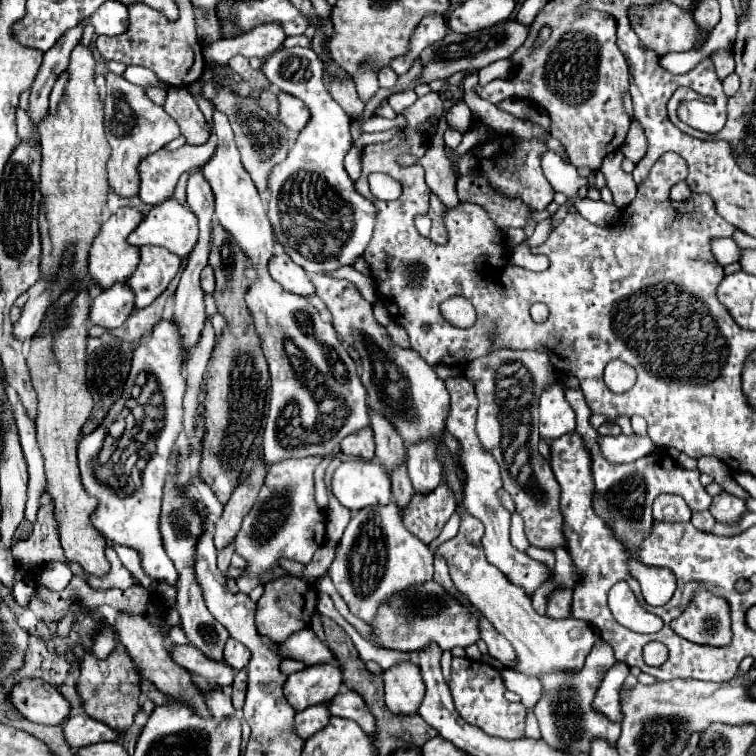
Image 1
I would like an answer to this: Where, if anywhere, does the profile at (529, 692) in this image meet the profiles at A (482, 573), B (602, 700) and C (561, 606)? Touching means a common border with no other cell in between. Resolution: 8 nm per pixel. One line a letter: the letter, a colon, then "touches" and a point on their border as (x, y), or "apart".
A: touches (527, 674)
B: apart
C: apart

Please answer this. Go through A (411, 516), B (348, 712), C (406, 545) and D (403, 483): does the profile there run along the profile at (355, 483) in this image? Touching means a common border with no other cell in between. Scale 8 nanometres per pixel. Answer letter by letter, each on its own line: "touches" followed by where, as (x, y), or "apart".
A: apart
B: apart
C: touches (373, 505)
D: touches (390, 488)

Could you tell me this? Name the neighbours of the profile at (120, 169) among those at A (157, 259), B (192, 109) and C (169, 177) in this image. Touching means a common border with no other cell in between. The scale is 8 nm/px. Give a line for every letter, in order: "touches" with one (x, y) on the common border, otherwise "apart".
A: apart
B: touches (172, 118)
C: touches (137, 168)

